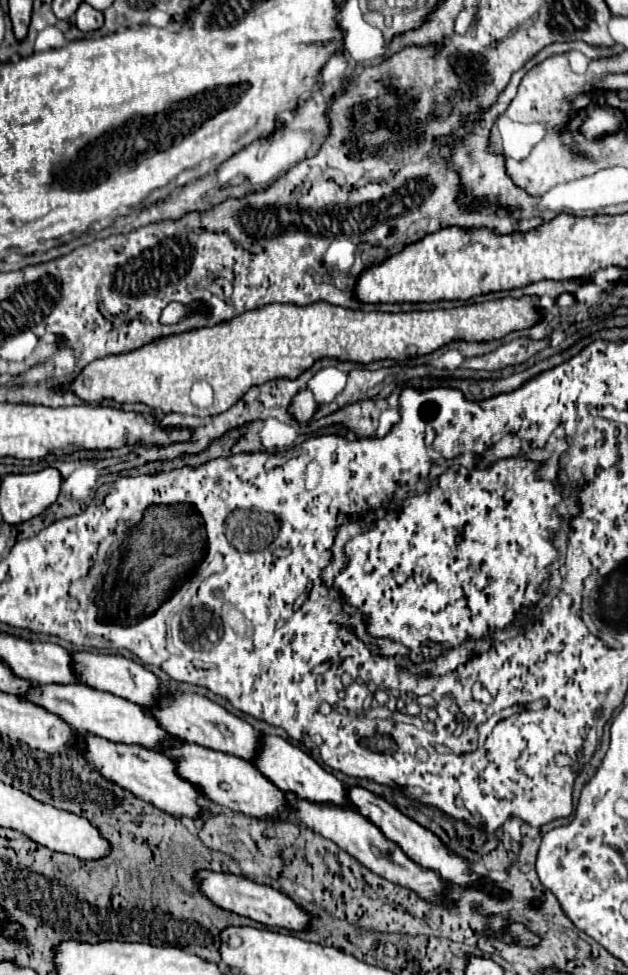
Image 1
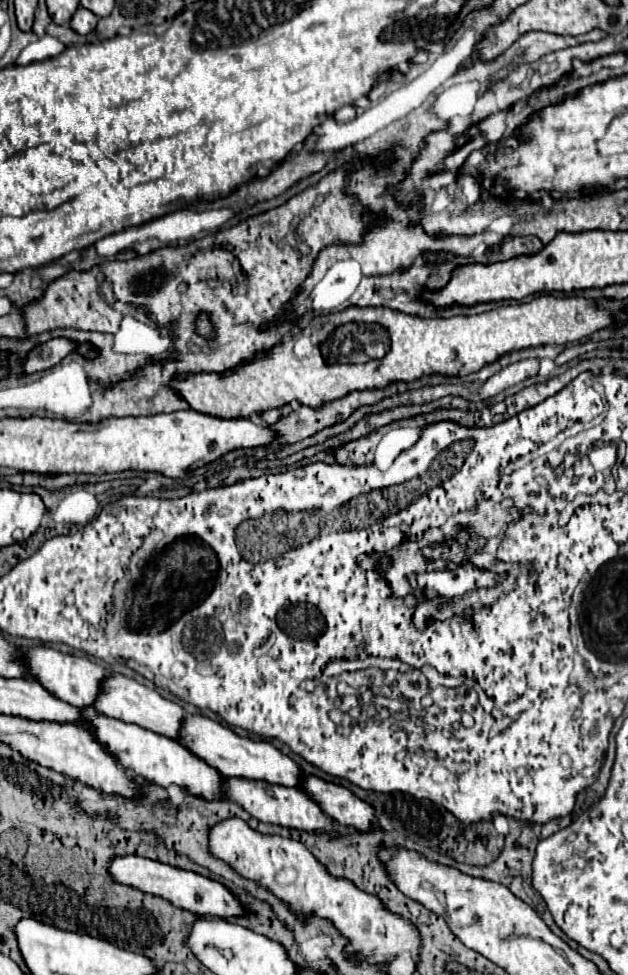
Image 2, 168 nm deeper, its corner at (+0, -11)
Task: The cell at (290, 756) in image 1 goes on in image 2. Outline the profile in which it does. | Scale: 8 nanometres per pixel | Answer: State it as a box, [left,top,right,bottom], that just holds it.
[175,715,301,787]

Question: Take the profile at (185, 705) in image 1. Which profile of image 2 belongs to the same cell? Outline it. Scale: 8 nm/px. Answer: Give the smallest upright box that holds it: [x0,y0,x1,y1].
[95,673,185,739]

